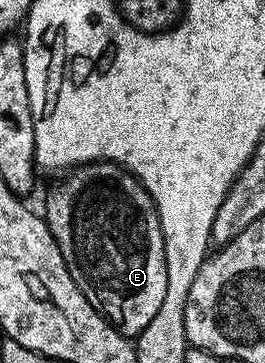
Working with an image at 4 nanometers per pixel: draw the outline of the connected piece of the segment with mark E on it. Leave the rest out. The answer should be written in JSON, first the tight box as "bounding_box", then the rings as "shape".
{"bounding_box":[44,163,168,337],"shape":[[[84,163],[61,176],[62,183],[46,199],[44,218],[50,227],[56,245],[60,245],[60,257],[68,265],[72,281],[88,297],[92,309],[100,313],[127,337],[137,337],[159,312],[164,293],[168,291],[168,269],[164,257],[164,237],[152,197],[137,177],[125,171],[117,163]]]}

